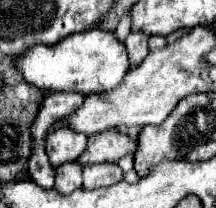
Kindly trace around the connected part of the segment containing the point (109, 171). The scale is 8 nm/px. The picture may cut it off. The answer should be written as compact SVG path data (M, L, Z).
M91 164L83 168L83 188L87 190L111 186L119 180L123 180L123 172L117 164Z

